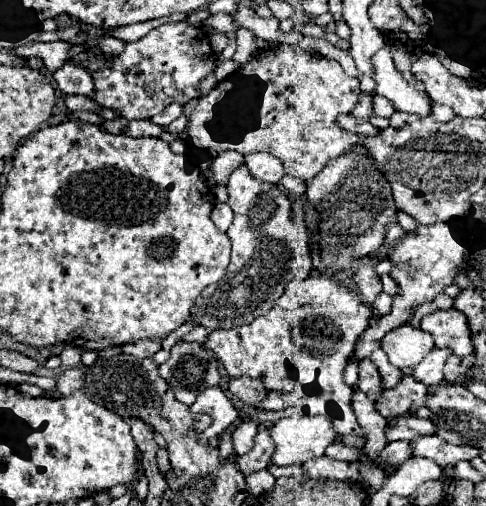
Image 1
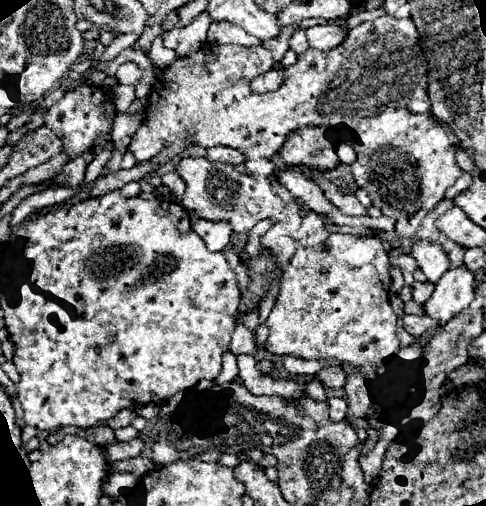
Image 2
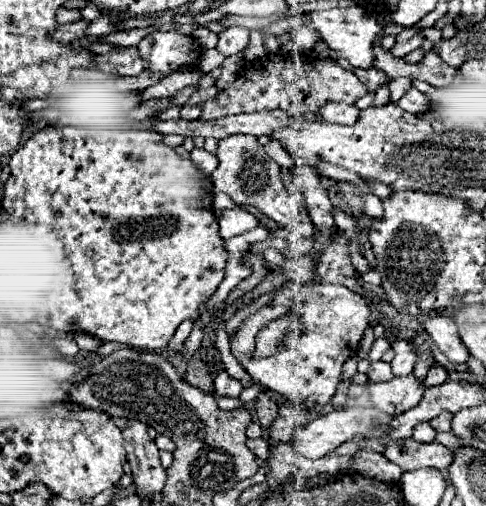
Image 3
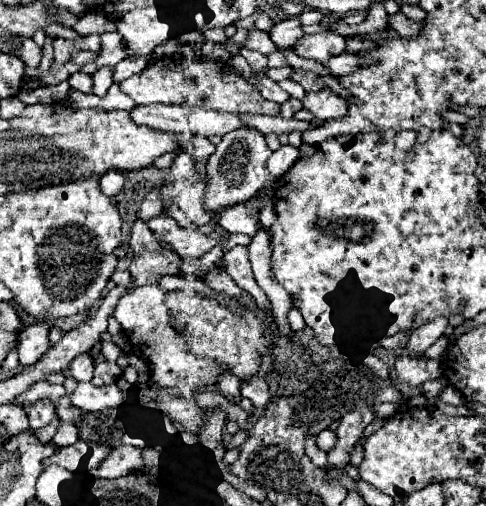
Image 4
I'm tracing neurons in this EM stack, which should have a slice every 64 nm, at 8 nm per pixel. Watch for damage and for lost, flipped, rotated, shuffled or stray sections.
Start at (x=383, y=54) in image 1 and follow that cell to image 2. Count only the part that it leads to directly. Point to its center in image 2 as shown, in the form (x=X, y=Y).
(x=236, y=3)

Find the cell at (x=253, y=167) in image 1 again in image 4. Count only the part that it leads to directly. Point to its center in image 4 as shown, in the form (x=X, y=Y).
(x=199, y=147)

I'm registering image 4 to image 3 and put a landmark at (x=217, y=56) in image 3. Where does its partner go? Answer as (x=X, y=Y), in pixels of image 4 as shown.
(x=268, y=56)

